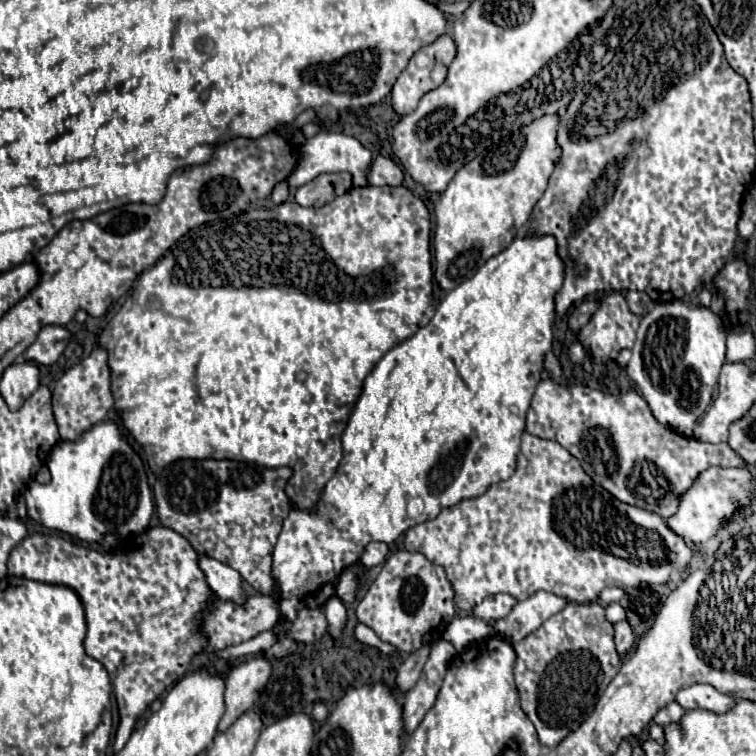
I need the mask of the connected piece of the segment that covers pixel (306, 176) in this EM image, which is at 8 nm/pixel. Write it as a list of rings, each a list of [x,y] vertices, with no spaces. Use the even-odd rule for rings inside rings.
[[[321,128],[313,138],[305,140],[305,144],[299,148],[299,154],[303,154],[303,158],[299,158],[299,166],[295,166],[295,170],[287,176],[287,184],[291,188],[299,188],[325,172],[351,172],[357,182],[367,184],[365,176],[371,166],[371,152],[363,148],[353,136]]]

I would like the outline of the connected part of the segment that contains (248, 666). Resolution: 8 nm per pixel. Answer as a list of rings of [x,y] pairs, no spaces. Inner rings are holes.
[[[259,654],[251,660],[241,662],[227,674],[227,688],[225,688],[225,714],[219,722],[219,730],[227,730],[243,710],[253,708],[259,700],[259,690],[265,688],[271,676],[271,662]]]

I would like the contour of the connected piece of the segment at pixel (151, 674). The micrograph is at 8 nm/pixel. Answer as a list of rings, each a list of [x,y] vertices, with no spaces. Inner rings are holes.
[[[151,526],[143,534],[129,538],[127,546],[117,546],[109,552],[83,548],[57,534],[31,534],[11,550],[7,570],[13,576],[25,576],[37,582],[63,584],[79,594],[87,616],[85,650],[109,672],[119,706],[121,722],[113,742],[115,754],[127,744],[127,738],[135,728],[135,720],[147,710],[147,706],[159,698],[169,684],[175,684],[189,670],[193,658],[207,648],[207,636],[201,630],[201,614],[203,610],[213,608],[215,596],[207,586],[203,570],[199,570],[199,554],[187,538],[175,534],[171,528]]]

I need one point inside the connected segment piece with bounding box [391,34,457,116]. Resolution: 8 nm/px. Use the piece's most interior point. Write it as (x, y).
(427, 69)

